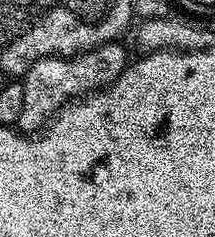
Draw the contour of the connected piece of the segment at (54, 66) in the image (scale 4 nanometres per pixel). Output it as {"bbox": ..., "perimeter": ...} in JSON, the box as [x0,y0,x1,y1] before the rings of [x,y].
{"bbox":[17,41,128,132],"perimeter":[[[121,41],[109,42],[103,46],[97,46],[94,50],[86,50],[83,54],[76,54],[73,58],[41,58],[28,68],[28,72],[21,75],[20,81],[24,88],[24,104],[20,111],[20,120],[17,129],[22,132],[38,132],[49,123],[50,119],[67,105],[71,100],[81,99],[83,96],[93,94],[95,90],[100,90],[104,86],[109,86],[115,78],[125,72],[128,65],[126,50],[122,47]]]}

